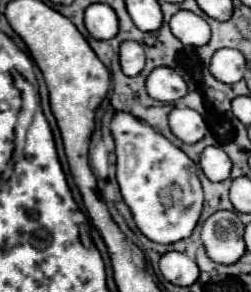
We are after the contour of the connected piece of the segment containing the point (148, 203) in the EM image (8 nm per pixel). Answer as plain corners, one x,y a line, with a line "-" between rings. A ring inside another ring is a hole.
117,111
113,115
111,135
115,139
117,183
137,229
147,239
163,245
189,237
203,207
203,189
201,183
197,183
197,165
167,137
163,137
159,129
127,111

